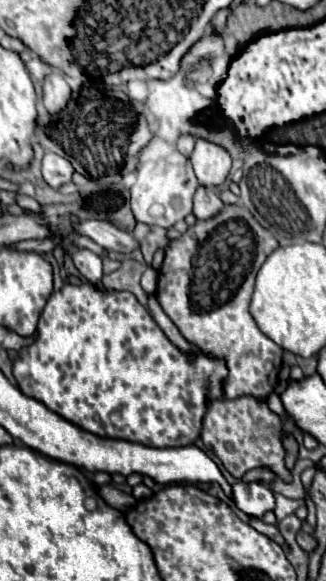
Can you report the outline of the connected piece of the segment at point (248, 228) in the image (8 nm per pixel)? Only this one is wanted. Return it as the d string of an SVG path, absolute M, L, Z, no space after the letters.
M240 204L226 206L226 212L220 212L214 216L214 220L198 222L192 226L182 238L172 240L166 248L164 264L158 272L158 290L156 300L164 308L164 312L170 316L170 320L176 324L180 334L196 346L200 352L204 352L210 358L226 360L228 376L222 384L222 398L232 400L240 396L252 396L258 402L264 402L270 392L274 392L278 384L278 376L282 370L282 348L274 344L256 324L252 318L248 304L254 292L254 278L258 268L264 264L270 252L278 248L278 242L270 232L266 232L252 216L246 212Z

